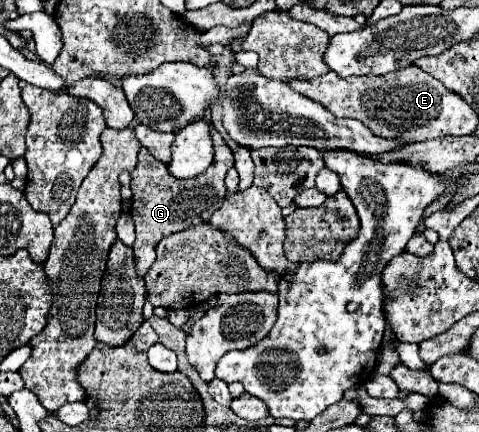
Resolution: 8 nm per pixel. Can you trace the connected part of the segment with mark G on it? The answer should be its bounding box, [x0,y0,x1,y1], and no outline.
[130,129,234,277]

